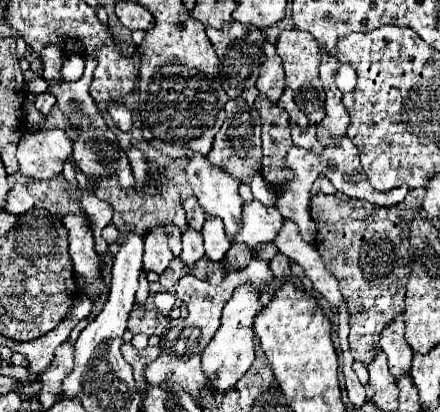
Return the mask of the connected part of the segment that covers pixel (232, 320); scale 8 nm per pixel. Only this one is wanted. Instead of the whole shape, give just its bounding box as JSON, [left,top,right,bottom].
[202,285,262,393]

